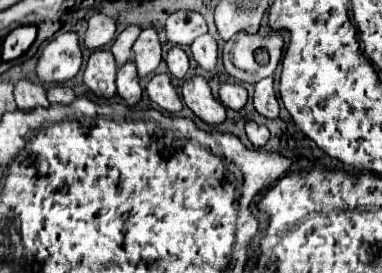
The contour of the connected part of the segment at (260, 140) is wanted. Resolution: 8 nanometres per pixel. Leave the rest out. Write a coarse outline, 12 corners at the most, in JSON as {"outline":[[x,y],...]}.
{"outline":[[246,122],[246,136],[254,146],[268,142],[268,128]]}

